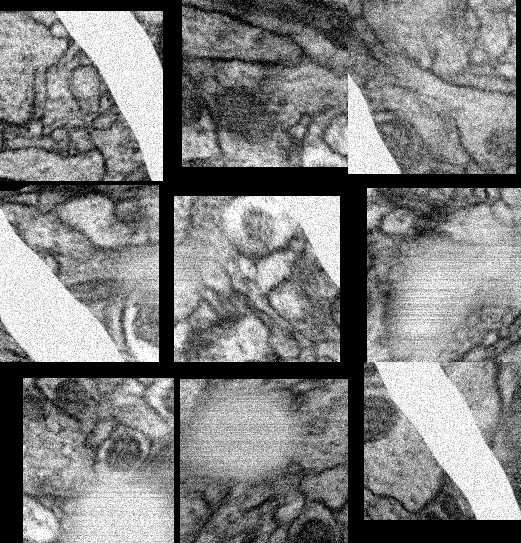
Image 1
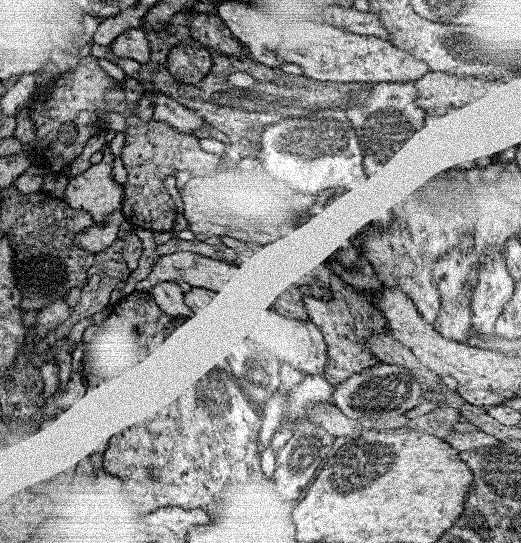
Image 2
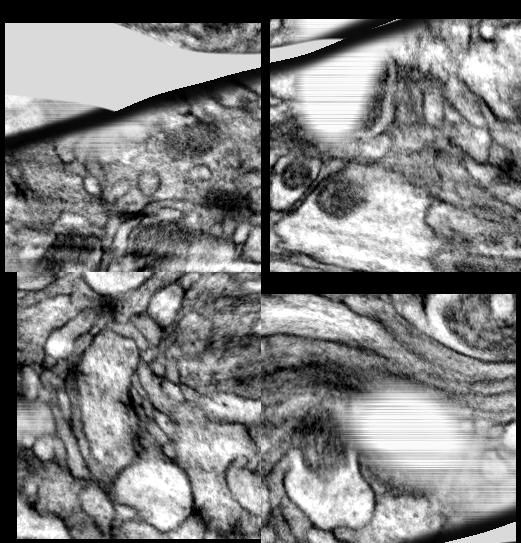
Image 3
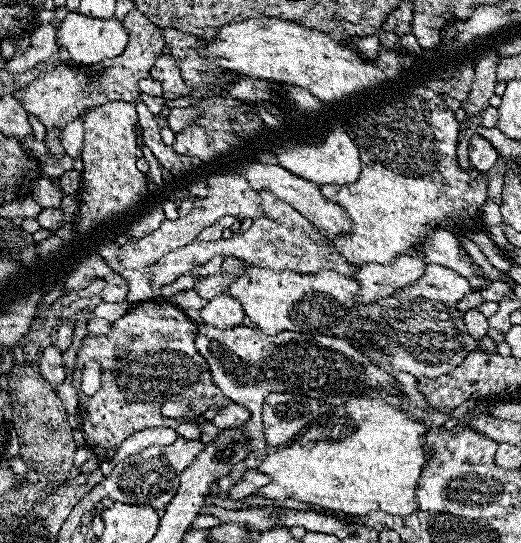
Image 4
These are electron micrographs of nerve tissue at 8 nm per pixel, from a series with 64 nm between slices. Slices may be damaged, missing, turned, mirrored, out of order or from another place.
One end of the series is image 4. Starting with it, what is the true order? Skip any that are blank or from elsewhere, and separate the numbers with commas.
4, 3, 2, 1

